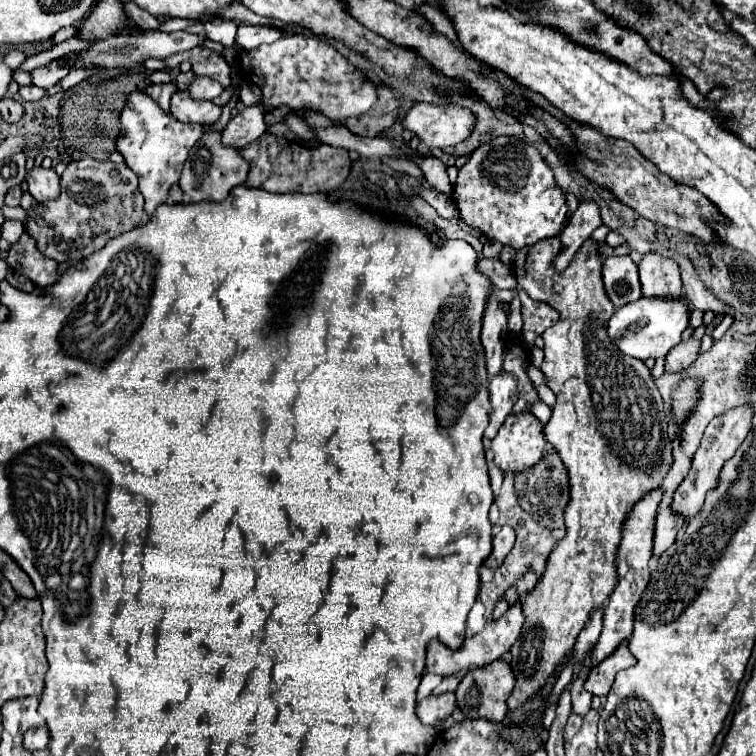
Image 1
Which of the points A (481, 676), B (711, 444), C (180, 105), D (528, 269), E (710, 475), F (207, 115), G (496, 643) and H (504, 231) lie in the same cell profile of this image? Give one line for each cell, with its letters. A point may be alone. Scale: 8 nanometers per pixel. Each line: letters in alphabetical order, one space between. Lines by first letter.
A
B E
C F
D
G
H

